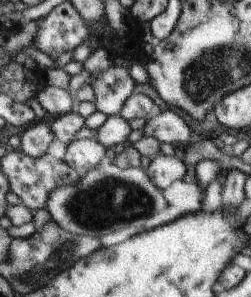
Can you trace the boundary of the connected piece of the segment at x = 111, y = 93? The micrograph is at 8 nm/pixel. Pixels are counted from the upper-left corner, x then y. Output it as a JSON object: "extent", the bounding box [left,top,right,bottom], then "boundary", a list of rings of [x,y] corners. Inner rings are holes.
{"extent":[90,66,133,116],"boundary":[[[109,66],[101,70],[90,85],[95,109],[106,116],[118,115],[129,95],[133,93],[133,83],[126,67]]]}

